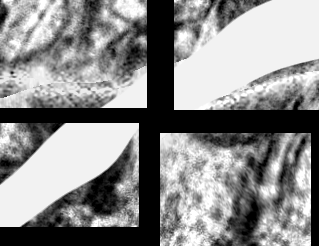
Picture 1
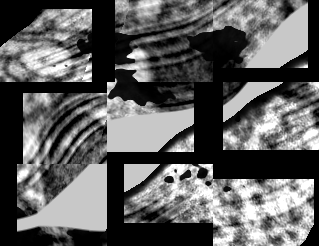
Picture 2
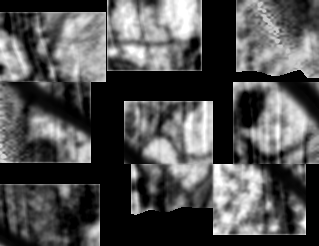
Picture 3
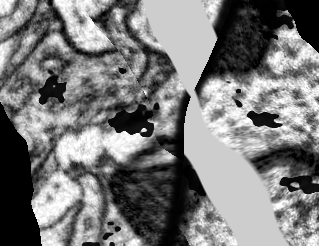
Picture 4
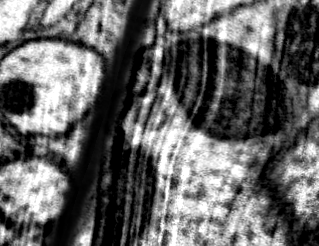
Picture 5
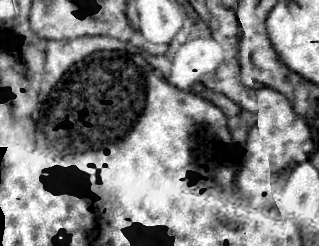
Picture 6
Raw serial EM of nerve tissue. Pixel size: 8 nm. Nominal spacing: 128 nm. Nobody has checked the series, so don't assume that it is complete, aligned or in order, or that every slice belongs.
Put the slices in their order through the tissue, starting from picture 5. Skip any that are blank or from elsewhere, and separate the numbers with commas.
5, 4, 3, 6, 1, 2

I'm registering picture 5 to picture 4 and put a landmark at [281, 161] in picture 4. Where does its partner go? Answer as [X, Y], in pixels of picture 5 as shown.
[279, 173]

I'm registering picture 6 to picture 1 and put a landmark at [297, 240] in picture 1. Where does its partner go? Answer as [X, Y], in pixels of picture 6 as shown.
[52, 218]

